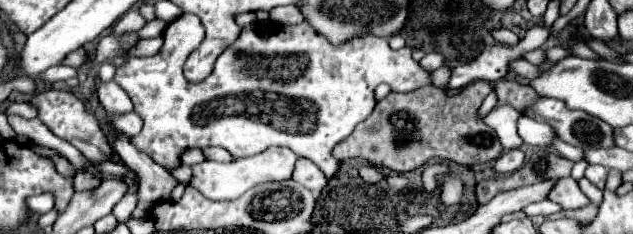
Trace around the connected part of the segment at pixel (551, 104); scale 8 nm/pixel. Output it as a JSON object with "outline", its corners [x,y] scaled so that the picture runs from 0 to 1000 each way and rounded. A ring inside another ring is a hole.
{"outline":[[[852,415],[836,457],[829,457],[823,491],[870,534],[883,594],[908,628],[968,628],[968,543],[937,491],[927,491],[924,474],[902,474],[880,423]]]}

